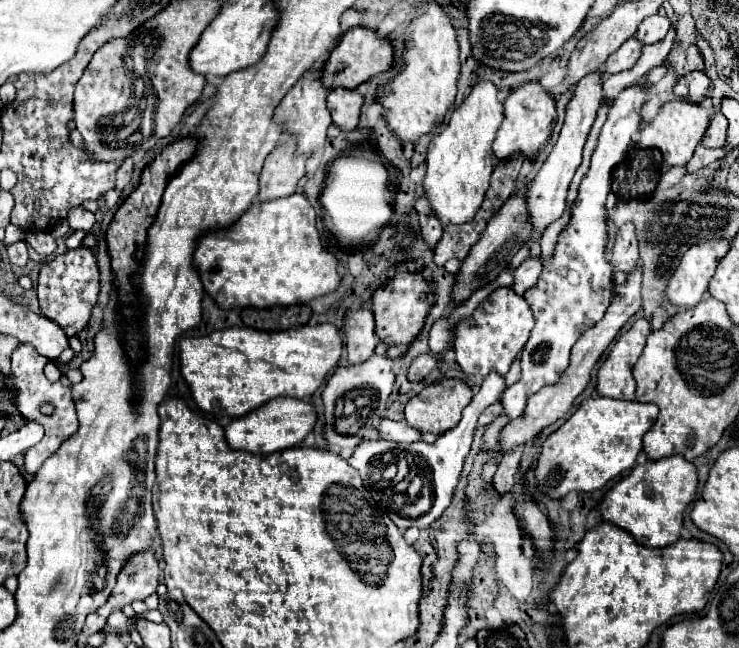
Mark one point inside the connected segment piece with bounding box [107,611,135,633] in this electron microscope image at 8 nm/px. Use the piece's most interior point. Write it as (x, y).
(118, 620)

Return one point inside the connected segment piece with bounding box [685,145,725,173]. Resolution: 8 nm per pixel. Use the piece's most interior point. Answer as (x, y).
(703, 156)

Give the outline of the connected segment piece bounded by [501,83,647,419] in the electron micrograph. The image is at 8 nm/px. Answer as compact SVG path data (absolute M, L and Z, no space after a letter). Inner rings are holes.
M635 83L623 89L609 109L609 117L599 133L595 153L591 157L591 167L581 181L579 195L573 203L573 215L569 225L561 231L559 241L551 257L543 259L543 271L539 281L525 291L525 299L535 315L535 329L521 353L521 379L503 393L503 409L509 419L517 419L525 411L527 397L545 385L557 383L559 375L569 365L569 351L583 331L593 327L603 319L611 299L615 295L613 287L613 267L605 259L607 247L607 211L605 201L611 191L611 173L625 159L631 135L639 131L639 113L645 101L647 89Z

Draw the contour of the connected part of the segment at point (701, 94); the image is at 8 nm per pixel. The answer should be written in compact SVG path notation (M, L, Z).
M691 71L689 75L681 77L675 85L675 95L683 101L689 103L703 103L707 99L707 89L709 89L711 81L705 73L701 71Z

